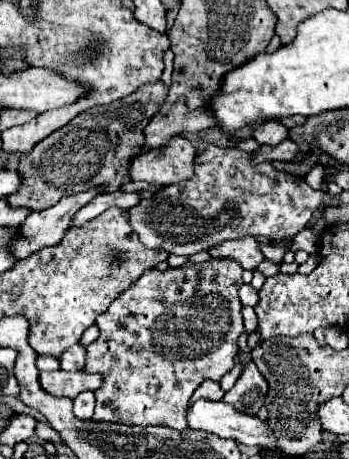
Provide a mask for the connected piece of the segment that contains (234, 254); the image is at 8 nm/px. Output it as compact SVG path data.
M243 237L235 241L223 241L211 249L207 249L211 257L231 257L241 263L243 269L257 269L257 265L265 259L259 251L259 241L255 237Z

